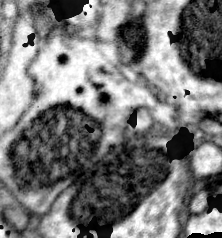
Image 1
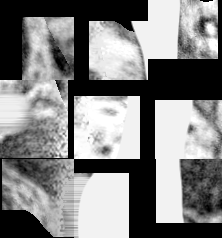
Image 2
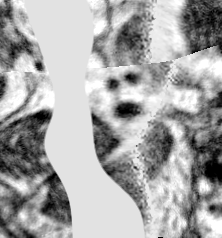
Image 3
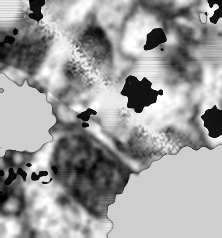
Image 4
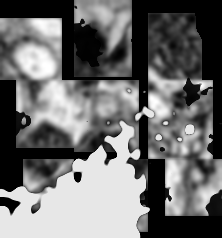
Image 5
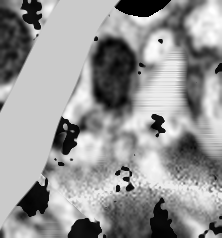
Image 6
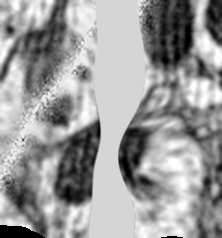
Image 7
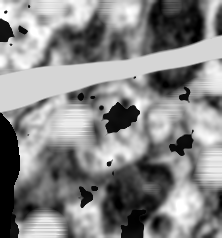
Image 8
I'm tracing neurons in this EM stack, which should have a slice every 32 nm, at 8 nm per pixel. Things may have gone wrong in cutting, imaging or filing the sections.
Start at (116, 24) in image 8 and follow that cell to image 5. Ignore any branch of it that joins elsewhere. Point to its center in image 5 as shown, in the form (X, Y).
(35, 61)

